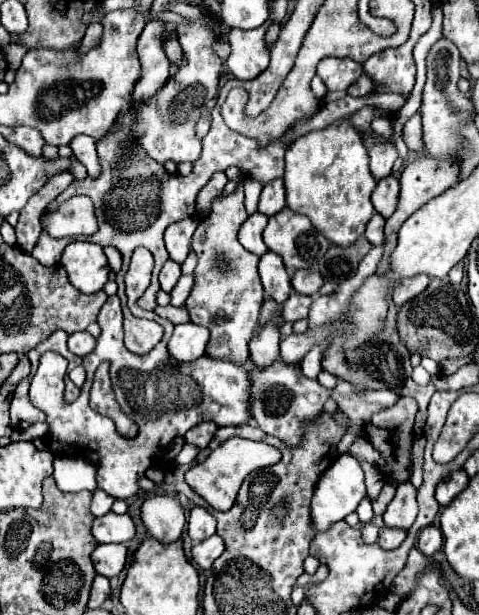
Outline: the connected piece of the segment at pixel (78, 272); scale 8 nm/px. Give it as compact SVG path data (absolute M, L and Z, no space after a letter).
M74 241L62 253L62 267L70 283L82 293L96 293L108 281L110 265L100 245L90 241Z

